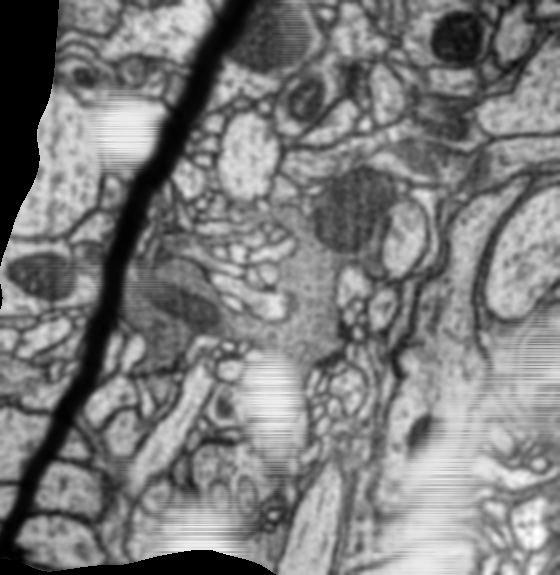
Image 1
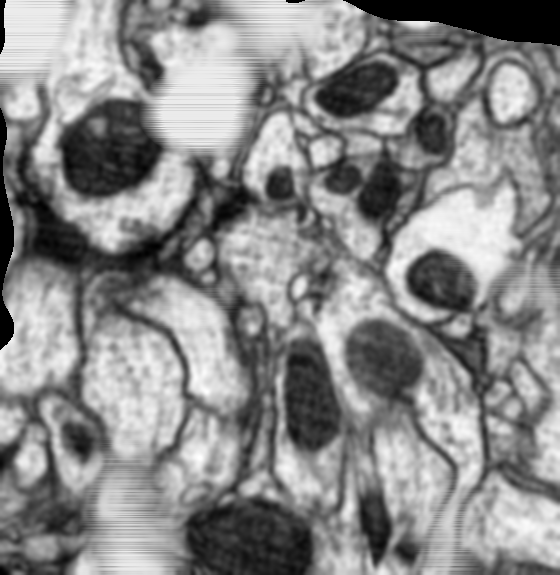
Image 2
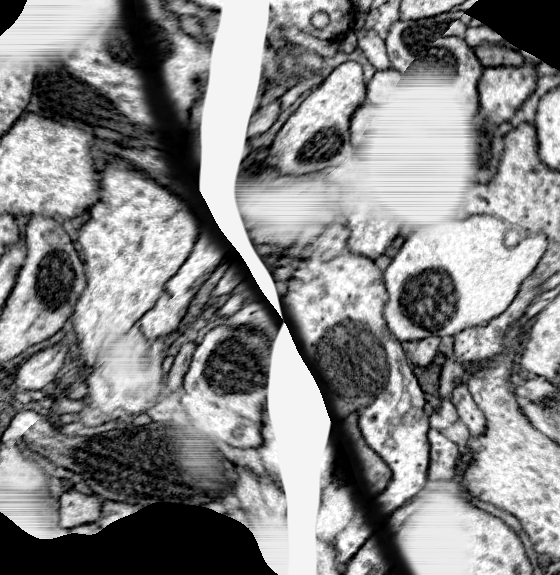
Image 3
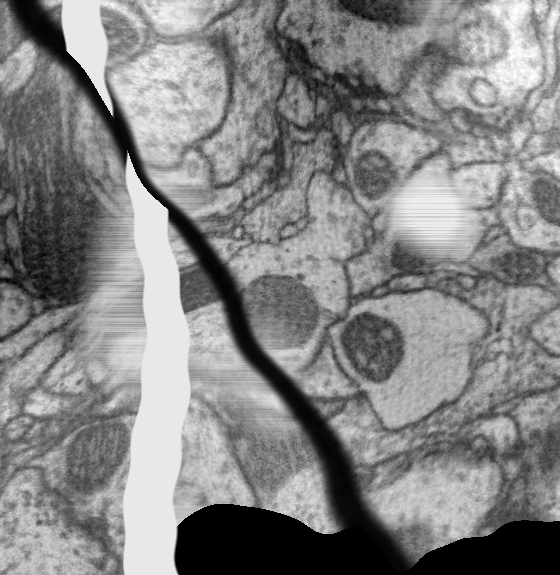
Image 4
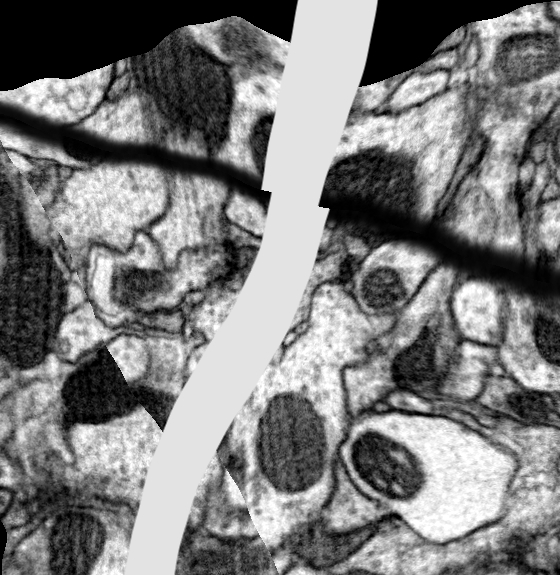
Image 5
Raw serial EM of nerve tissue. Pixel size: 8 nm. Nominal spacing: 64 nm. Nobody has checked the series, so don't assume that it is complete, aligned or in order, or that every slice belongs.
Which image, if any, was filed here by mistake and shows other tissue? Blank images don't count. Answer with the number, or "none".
1

